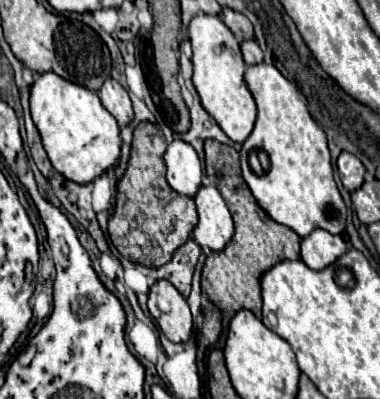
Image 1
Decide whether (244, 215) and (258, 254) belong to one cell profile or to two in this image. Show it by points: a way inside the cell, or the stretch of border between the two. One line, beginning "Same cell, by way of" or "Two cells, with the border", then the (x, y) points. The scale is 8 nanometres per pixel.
Same cell, by way of (250, 233)

